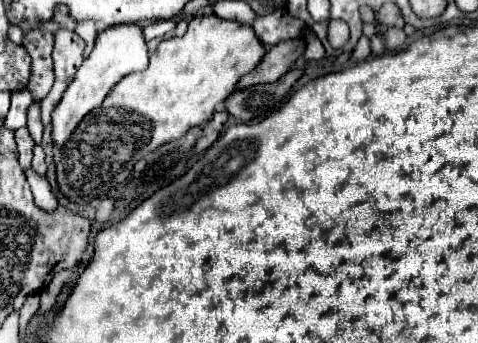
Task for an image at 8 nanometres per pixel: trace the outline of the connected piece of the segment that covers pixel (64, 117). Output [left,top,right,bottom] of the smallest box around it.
[52,24,148,148]

